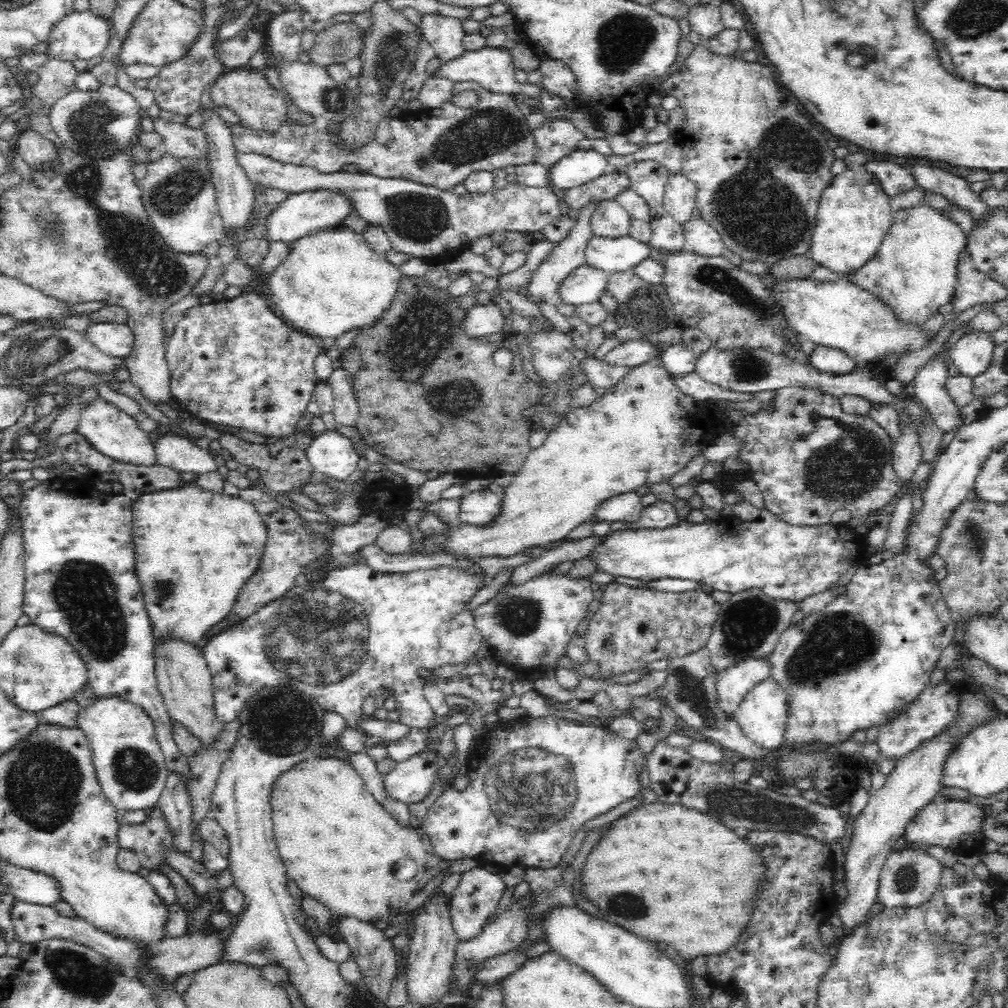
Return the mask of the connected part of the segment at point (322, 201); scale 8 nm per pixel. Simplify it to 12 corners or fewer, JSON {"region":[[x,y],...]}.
{"region":[[337,188],[290,196],[269,216],[267,241],[342,227],[354,212]]}

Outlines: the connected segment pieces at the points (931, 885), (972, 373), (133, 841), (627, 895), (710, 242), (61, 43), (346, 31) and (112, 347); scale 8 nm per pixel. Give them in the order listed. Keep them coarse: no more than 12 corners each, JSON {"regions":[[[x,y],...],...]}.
{"regions":[[[926,849],[892,850],[880,873],[884,908],[914,908],[938,890]],[[968,331],[948,353],[962,376],[988,368],[996,346]],[[158,807],[145,823],[119,825],[119,848],[160,871],[172,833]],[[643,803],[589,852],[600,918],[692,961],[767,882],[734,829]],[[693,218],[682,226],[684,251],[721,256],[722,237],[706,220]],[[72,11],[52,29],[47,56],[73,62],[103,56],[110,24]],[[352,21],[318,32],[309,50],[323,67],[358,57],[363,29]],[[94,323],[85,332],[94,346],[114,358],[133,350],[130,327]]]}

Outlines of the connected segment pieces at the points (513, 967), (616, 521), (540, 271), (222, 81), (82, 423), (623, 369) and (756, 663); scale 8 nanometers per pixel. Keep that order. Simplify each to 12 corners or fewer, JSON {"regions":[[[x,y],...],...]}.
{"regions":[[[514,949],[489,958],[475,976],[496,982],[514,974],[529,956]],[[625,492],[602,502],[593,520],[614,526],[635,523],[640,492]],[[597,202],[580,210],[569,236],[533,272],[534,304],[563,302],[561,280],[585,264]],[[261,70],[226,71],[211,101],[238,125],[274,134],[288,121],[284,92]],[[98,397],[74,432],[112,460],[154,466],[134,416]],[[586,356],[574,359],[595,389],[612,388],[634,368]],[[750,657],[719,673],[716,705],[732,716],[754,686],[769,679],[766,658]]]}

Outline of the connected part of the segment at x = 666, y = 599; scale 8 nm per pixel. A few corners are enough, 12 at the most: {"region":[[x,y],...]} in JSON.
{"region":[[607,584],[583,635],[608,679],[706,646],[704,592]]}

